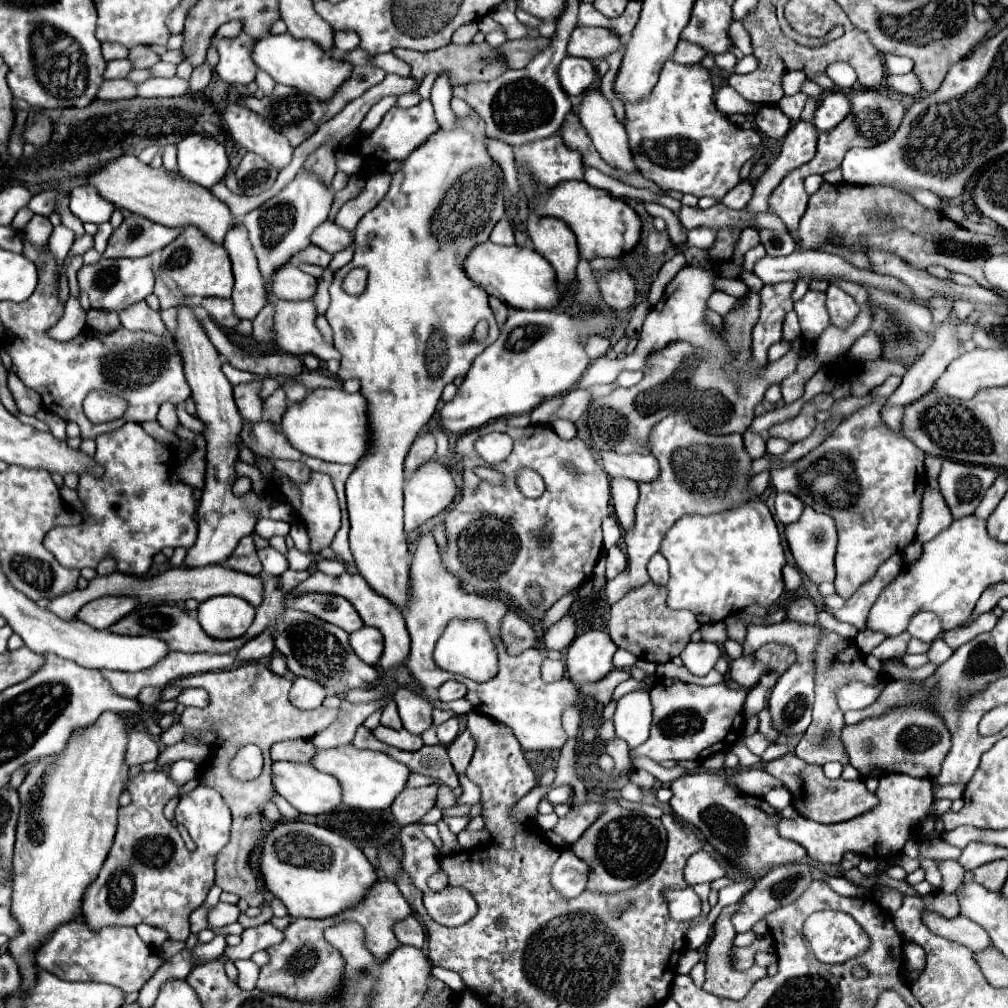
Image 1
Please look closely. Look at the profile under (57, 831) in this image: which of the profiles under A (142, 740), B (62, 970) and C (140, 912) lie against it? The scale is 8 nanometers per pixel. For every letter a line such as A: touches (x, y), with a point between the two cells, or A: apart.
A: touches (126, 749)
B: touches (49, 936)
C: touches (103, 861)

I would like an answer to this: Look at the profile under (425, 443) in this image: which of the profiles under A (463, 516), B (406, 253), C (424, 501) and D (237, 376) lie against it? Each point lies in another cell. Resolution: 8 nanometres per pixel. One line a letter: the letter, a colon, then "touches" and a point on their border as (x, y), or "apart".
A: apart
B: touches (407, 454)
C: touches (419, 466)
D: apart

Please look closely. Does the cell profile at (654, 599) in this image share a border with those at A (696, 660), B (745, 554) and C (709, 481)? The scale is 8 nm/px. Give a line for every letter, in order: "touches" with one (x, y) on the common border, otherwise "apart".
A: touches (683, 648)
B: touches (680, 608)
C: touches (630, 589)

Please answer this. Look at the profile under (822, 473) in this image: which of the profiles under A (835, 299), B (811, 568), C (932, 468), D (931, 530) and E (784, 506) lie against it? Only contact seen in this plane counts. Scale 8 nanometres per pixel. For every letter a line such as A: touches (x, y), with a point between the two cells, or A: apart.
A: apart
B: touches (836, 534)
C: touches (923, 467)
D: touches (920, 508)
E: touches (795, 495)

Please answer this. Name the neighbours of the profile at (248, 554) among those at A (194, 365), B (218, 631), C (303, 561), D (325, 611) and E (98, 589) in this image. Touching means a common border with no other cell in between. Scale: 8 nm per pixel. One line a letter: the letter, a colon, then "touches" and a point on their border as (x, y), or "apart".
A: touches (235, 547)
B: apart
C: apart
D: apart
E: touches (241, 571)

